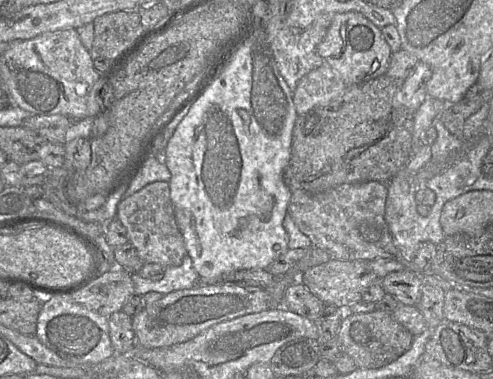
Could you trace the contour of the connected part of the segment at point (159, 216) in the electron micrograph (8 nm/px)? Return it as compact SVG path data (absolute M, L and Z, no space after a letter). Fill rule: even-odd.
M152 182L134 194L124 196L117 206L116 218L125 226L128 240L143 264L156 263L164 268L182 264L187 251L175 219L169 182Z

